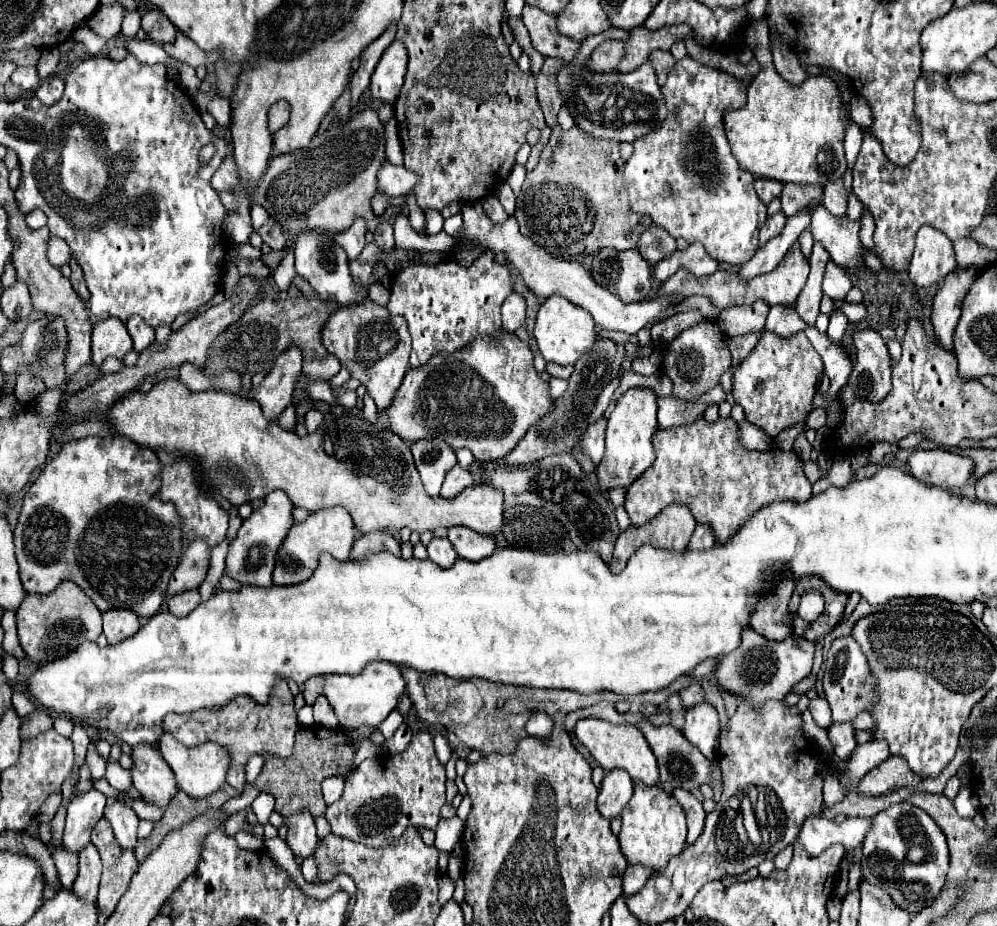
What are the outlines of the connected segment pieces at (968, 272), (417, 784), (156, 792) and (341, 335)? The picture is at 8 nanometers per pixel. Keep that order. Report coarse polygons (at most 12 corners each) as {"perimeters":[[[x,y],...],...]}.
{"perimeters":[[[976,267],[952,271],[934,297],[938,345],[952,347],[960,305],[978,277]],[[430,733],[362,761],[328,805],[332,833],[370,847],[434,829],[446,769]],[[148,743],[132,747],[132,781],[166,809],[178,785]],[[372,299],[336,309],[322,345],[390,407],[408,323]]]}

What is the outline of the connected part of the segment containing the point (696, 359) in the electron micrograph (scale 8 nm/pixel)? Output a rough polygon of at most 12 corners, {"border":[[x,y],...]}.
{"border":[[716,321],[664,345],[672,395],[696,401],[730,365]]}

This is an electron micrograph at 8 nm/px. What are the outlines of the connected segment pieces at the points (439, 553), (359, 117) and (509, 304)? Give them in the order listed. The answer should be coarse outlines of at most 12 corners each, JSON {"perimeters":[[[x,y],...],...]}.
{"perimeters":[[[434,537],[428,543],[428,557],[440,567],[456,561],[448,537]],[[374,109],[274,157],[250,195],[290,235],[372,217]],[[512,293],[502,305],[502,327],[514,333],[526,323],[526,303]]]}

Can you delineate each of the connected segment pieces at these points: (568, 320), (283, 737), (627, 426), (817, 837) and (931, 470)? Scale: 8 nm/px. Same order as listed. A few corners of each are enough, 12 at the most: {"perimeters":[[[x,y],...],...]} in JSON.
{"perimeters":[[[548,297],[534,327],[546,361],[574,365],[596,341],[588,311]],[[278,681],[268,705],[236,697],[218,709],[164,717],[190,747],[220,743],[240,789],[252,753],[290,757],[300,725]],[[628,389],[606,425],[596,467],[604,491],[652,463],[656,393]],[[872,817],[804,821],[798,839],[812,857],[834,843],[862,845]],[[942,449],[914,451],[910,473],[942,489],[964,487],[974,463]]]}

